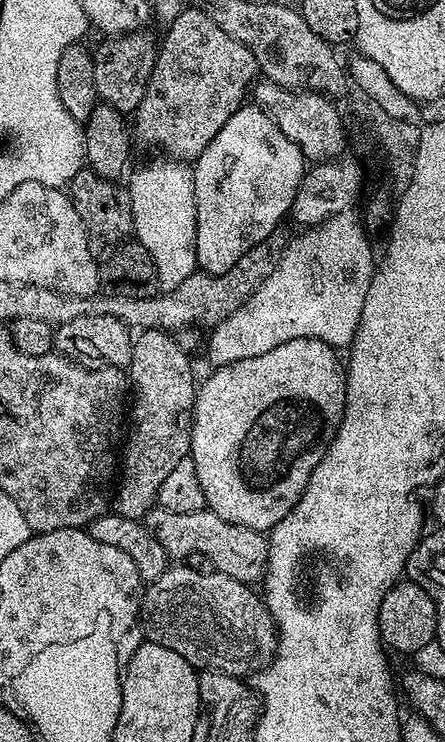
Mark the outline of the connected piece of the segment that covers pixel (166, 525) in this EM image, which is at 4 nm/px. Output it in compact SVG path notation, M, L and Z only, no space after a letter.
M157 506L148 513L146 525L170 558L185 558L194 551L201 551L214 564L217 572L249 586L263 581L268 571L268 541L265 533L226 522L213 512L205 510L194 514L174 514Z

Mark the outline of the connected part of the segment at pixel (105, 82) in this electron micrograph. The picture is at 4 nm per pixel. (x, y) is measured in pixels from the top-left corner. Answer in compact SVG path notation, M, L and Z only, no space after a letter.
M147 31L127 32L124 36L101 39L101 44L94 48L94 86L96 95L103 103L123 114L135 113L136 107L146 94L150 74L156 65L157 41L147 36Z

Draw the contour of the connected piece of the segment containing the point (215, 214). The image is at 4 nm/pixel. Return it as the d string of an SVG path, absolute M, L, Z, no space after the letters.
M255 106L238 109L231 118L214 134L214 142L202 150L202 154L191 165L196 199L196 266L210 276L221 276L254 246L281 227L280 219L292 210L298 186L306 171L302 150L276 123Z

